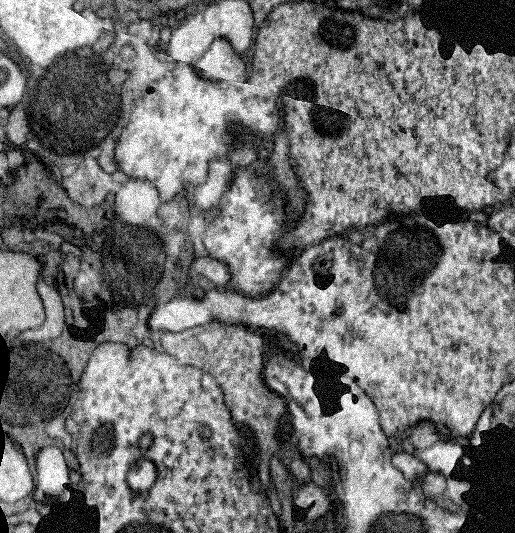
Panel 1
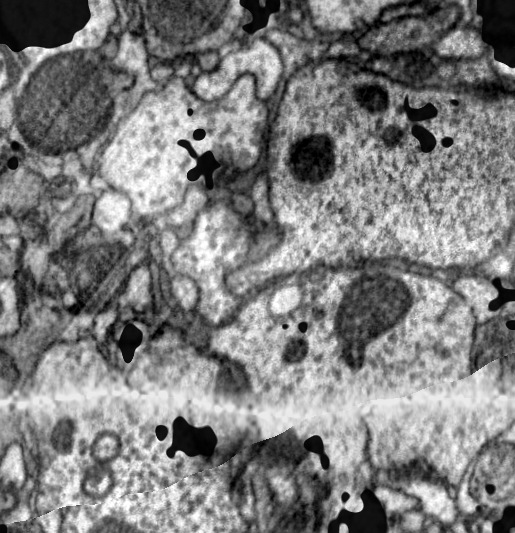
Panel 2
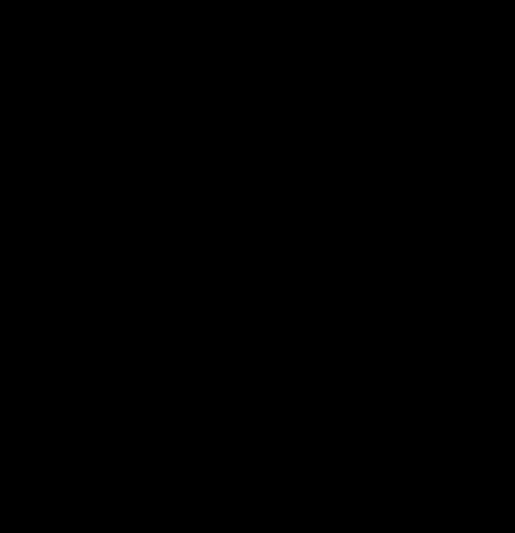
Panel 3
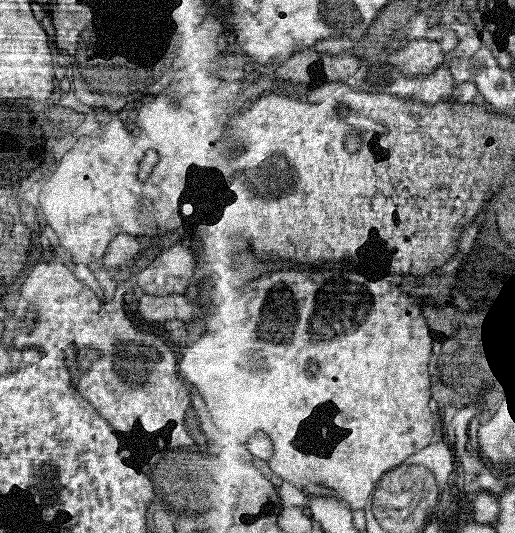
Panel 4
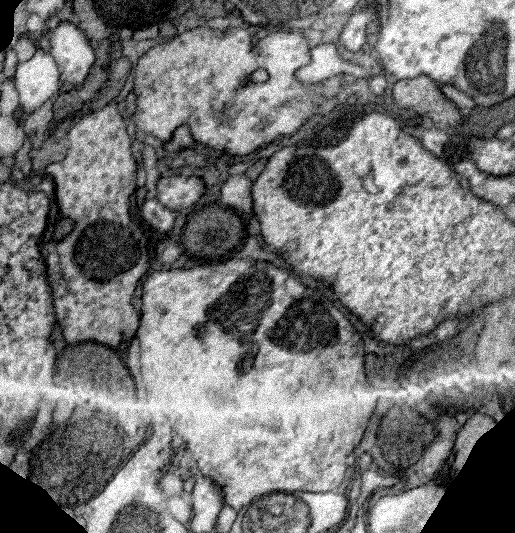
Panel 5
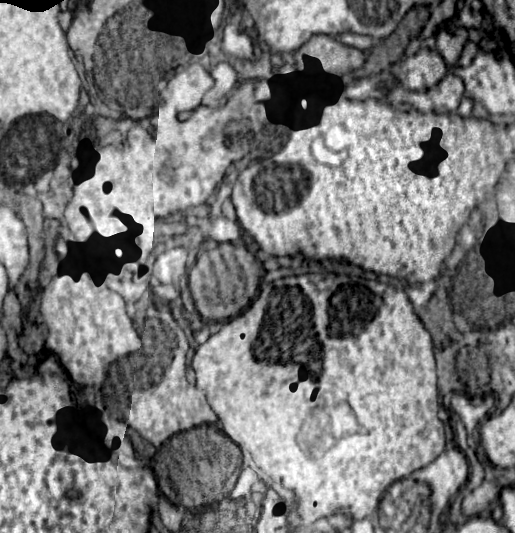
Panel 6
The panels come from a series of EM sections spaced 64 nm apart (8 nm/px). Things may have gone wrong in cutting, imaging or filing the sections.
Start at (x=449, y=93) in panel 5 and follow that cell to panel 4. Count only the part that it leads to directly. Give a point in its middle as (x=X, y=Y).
(x=336, y=46)

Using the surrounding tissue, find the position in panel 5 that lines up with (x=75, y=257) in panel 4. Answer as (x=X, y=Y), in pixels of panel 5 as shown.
(x=139, y=125)

